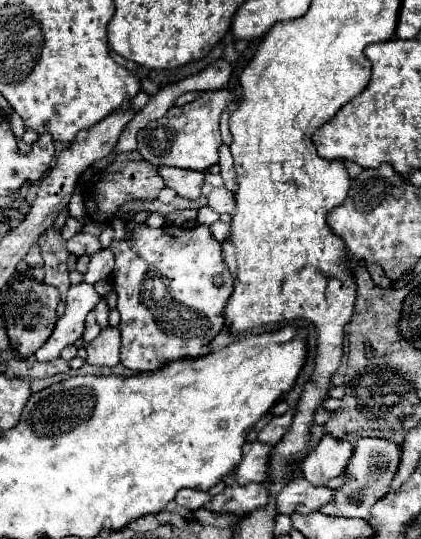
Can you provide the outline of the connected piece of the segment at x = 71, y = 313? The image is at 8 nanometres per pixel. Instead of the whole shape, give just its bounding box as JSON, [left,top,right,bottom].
[35,284,99,362]

